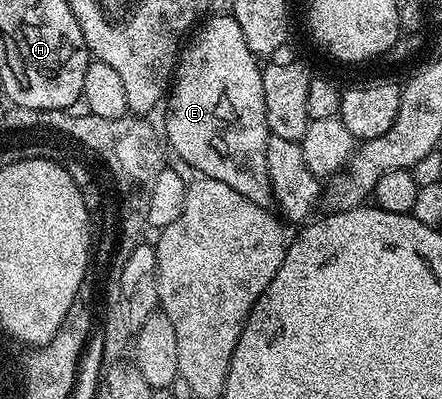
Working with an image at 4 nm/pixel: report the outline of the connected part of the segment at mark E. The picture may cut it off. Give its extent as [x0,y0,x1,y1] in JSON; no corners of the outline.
[163,16,274,208]

